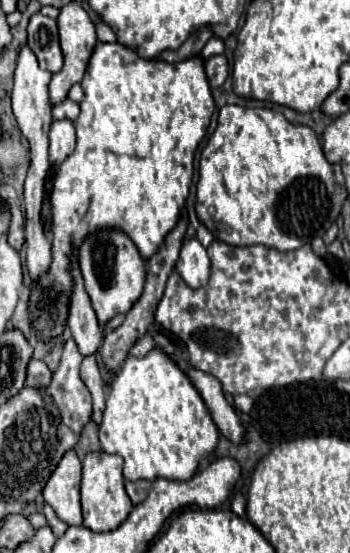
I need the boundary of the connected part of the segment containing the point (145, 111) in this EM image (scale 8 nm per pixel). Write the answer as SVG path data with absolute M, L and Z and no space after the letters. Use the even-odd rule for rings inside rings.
M98 44L90 58L88 70L82 80L86 98L80 104L80 116L76 120L76 150L66 158L54 176L50 194L52 204L52 264L30 286L28 320L36 328L36 338L52 342L64 334L68 324L70 296L72 296L72 270L78 260L72 260L72 252L82 246L86 236L96 230L122 230L138 248L142 260L150 260L166 234L178 224L180 210L188 198L192 184L194 152L204 138L210 116L214 112L214 100L210 84L206 80L204 62L190 58L178 64L156 62L138 58L134 50L122 44Z

